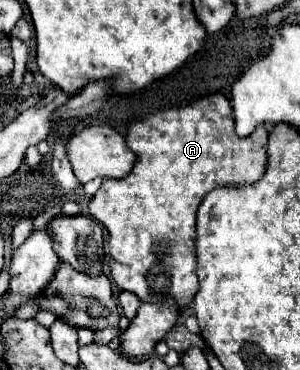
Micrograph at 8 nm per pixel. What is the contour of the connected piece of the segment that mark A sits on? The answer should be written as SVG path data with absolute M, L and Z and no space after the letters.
M213 94L185 108L157 112L151 118L131 124L127 146L137 154L131 174L121 180L103 180L101 188L89 202L89 214L109 232L111 280L121 290L133 292L141 302L163 302L171 298L179 312L183 312L199 290L195 274L197 260L193 254L197 206L213 188L245 186L261 178L267 162L267 130L265 126L259 126L253 136L239 138L235 134L233 114L229 112L229 100Z

